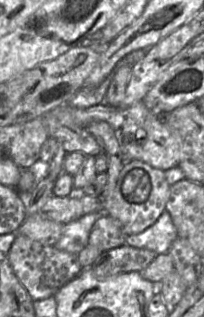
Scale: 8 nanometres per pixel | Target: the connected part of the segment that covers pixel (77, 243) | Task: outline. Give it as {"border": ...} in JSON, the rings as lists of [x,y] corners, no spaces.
{"border":[[[100,210],[85,214],[64,225],[54,246],[59,250],[78,254],[88,245],[91,229],[103,213],[103,210]]]}

